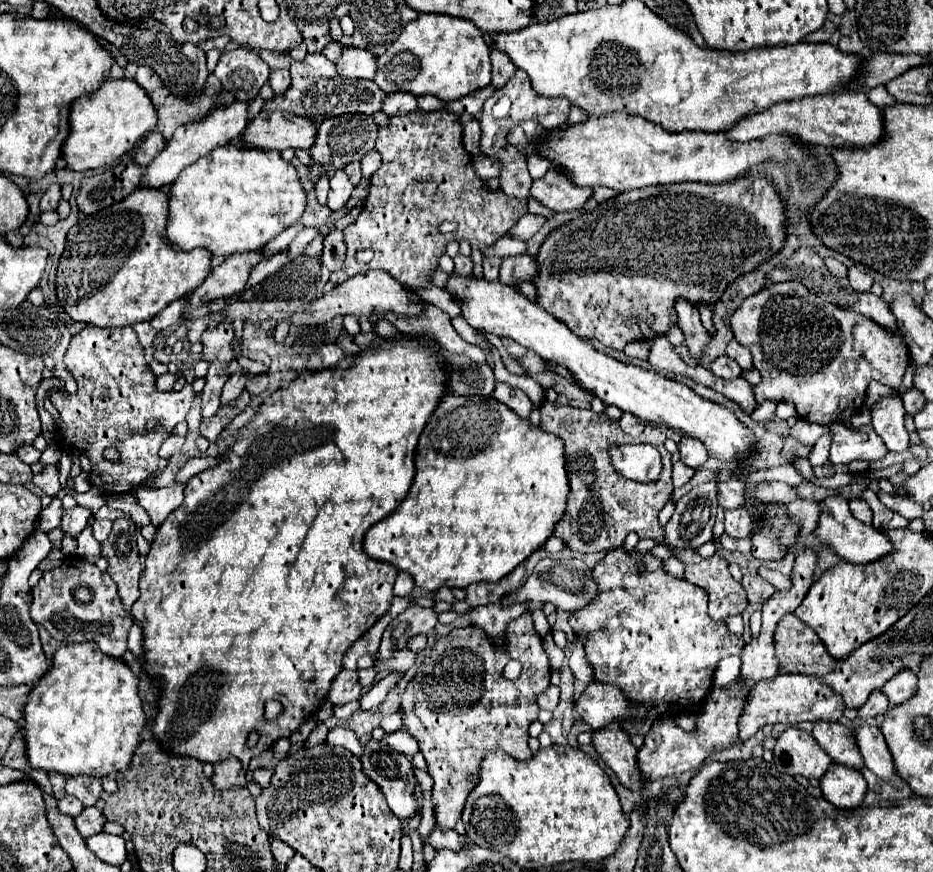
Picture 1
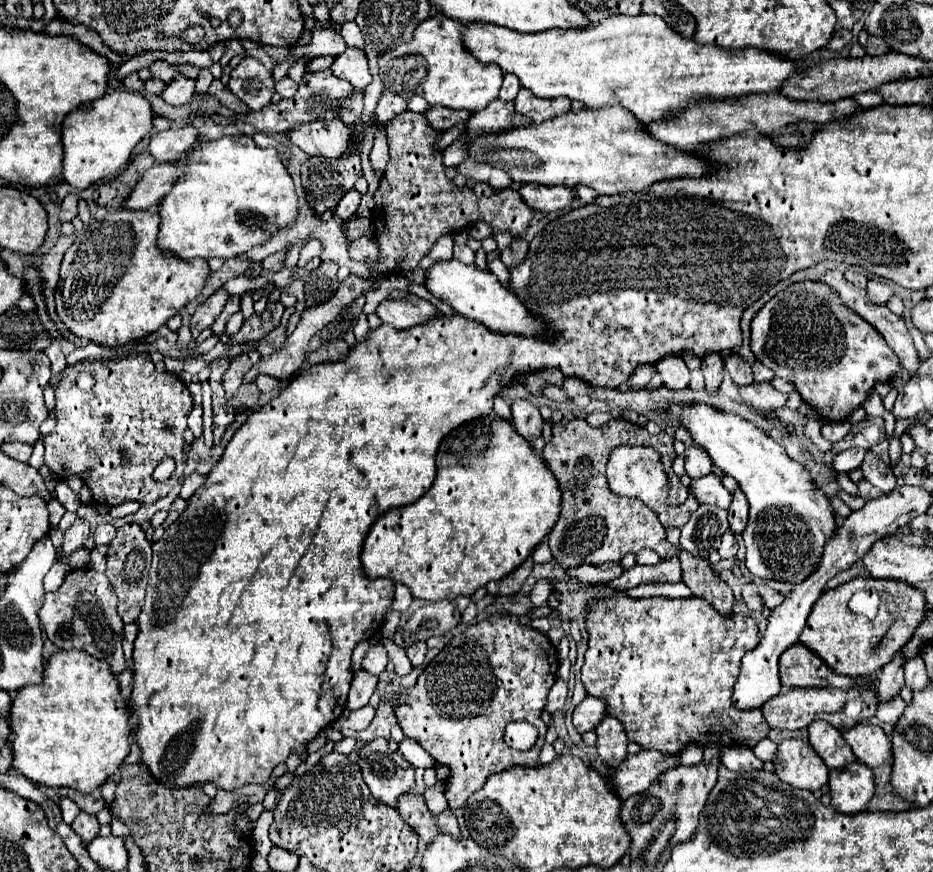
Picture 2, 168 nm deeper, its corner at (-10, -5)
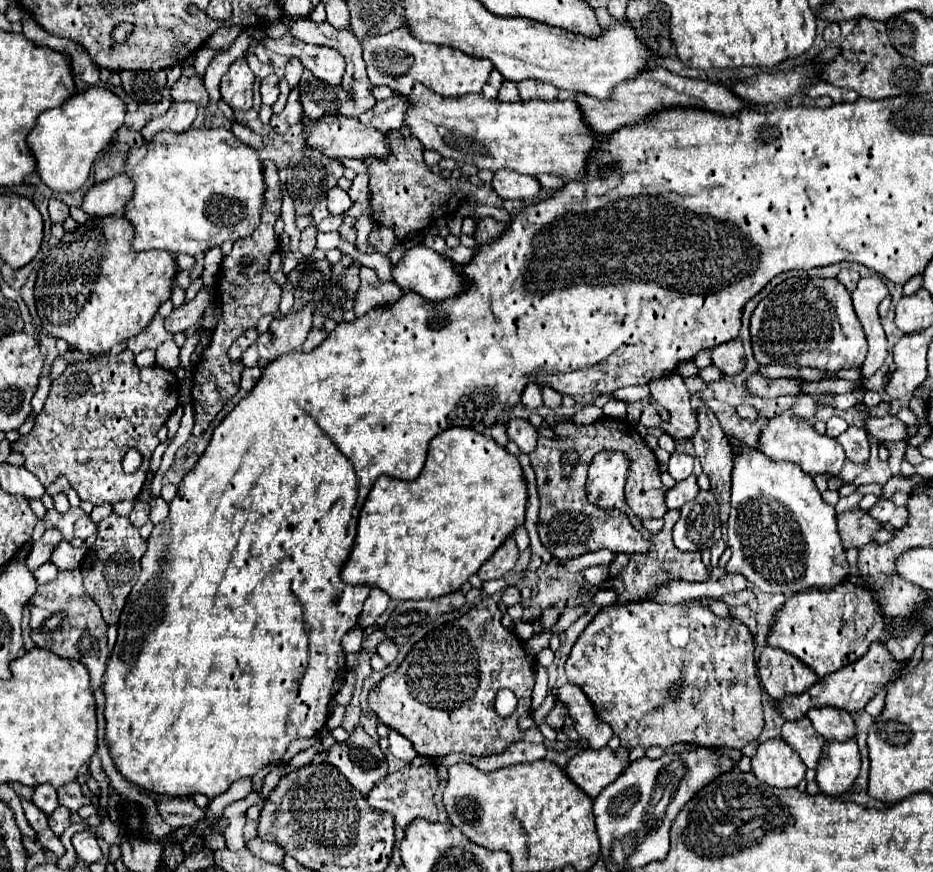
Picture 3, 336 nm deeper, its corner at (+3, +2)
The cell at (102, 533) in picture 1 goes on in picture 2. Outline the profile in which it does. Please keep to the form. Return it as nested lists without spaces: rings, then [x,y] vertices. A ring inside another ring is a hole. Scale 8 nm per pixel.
[[[99,524],[93,532],[95,544],[111,544],[113,536],[115,536],[115,526],[113,524]]]

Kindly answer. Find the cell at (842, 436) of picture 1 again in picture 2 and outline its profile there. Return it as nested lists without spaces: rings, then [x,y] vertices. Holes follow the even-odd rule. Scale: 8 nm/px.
[[[849,448],[849,450],[843,450],[841,454],[835,454],[833,456],[833,470],[837,474],[849,474],[851,470],[859,468],[859,464],[863,462],[863,456],[865,456],[865,450],[863,448]]]

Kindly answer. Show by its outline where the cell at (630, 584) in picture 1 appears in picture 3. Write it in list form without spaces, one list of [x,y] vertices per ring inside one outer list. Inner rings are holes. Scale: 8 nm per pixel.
[[[632,601],[624,605],[608,605],[596,617],[588,623],[588,627],[580,633],[578,641],[572,647],[572,653],[566,661],[566,677],[570,683],[578,685],[592,705],[596,707],[600,719],[604,719],[616,735],[622,739],[622,747],[672,747],[678,743],[694,743],[700,747],[732,747],[732,749],[742,749],[750,741],[756,741],[762,727],[762,689],[758,683],[758,675],[755,668],[755,651],[756,643],[750,629],[734,617],[718,617],[714,615],[706,605],[700,601],[690,601],[690,603],[680,603],[680,605],[662,605],[656,601]]]

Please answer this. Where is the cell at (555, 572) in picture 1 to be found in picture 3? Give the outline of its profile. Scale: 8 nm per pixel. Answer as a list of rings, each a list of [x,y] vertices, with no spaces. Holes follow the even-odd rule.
[[[510,585],[510,587],[506,587],[506,589],[502,591],[502,603],[504,603],[506,607],[520,603],[520,599],[522,599],[520,589],[518,589],[518,587],[514,587],[514,585]]]

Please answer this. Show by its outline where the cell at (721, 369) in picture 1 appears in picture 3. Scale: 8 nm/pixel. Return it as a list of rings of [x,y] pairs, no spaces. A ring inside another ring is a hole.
[[[732,339],[732,341],[724,343],[724,345],[716,345],[716,347],[712,349],[712,363],[714,363],[726,377],[734,377],[734,375],[742,373],[744,365],[746,365],[742,341],[740,341],[740,339]]]

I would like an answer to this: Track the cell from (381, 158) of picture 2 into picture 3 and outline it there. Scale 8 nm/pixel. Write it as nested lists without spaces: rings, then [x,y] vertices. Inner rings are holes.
[[[392,95],[386,101],[378,101],[370,111],[362,113],[358,119],[360,119],[360,123],[386,133],[390,129],[400,129],[406,125],[404,117],[406,117],[408,109],[410,109],[410,103],[408,103],[406,95]]]

